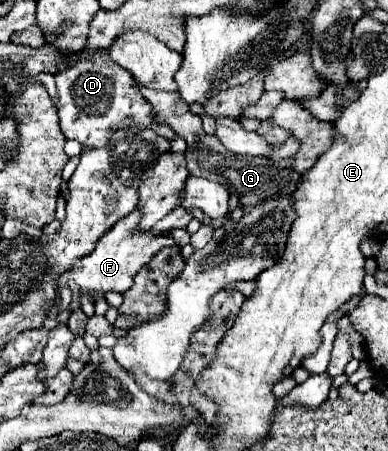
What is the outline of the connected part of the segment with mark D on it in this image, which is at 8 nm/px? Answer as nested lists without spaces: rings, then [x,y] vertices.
[[[93,51],[71,67],[57,71],[55,85],[59,91],[57,113],[61,131],[67,139],[75,139],[85,147],[103,147],[119,127],[129,127],[131,123],[149,127],[153,123],[151,105],[135,91],[131,73],[123,71],[123,67],[101,51]]]

